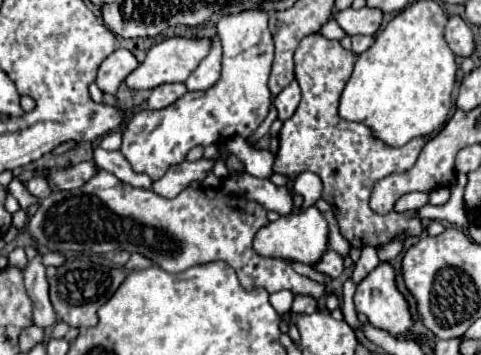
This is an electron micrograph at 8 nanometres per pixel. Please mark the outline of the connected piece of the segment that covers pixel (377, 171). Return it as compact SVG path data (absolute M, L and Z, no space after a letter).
M311 34L301 40L295 50L295 78L301 84L301 104L281 128L273 170L289 178L289 188L295 176L303 170L319 174L325 186L325 200L333 206L341 236L353 248L381 248L395 238L415 238L423 232L417 210L389 212L387 216L381 216L369 208L369 194L377 180L413 168L425 140L413 138L401 148L389 148L375 140L365 124L339 118L339 96L353 72L355 60L357 56L353 56L353 52L341 48L337 40L329 40L321 34Z

